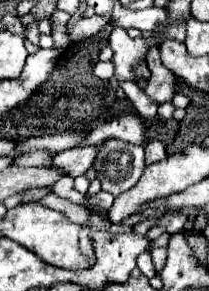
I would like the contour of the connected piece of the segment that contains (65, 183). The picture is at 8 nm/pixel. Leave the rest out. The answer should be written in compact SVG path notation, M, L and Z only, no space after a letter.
M70 176L62 177L62 179L59 179L50 188L56 195L67 198L75 204L84 205L86 203L86 195L74 189L74 179Z

